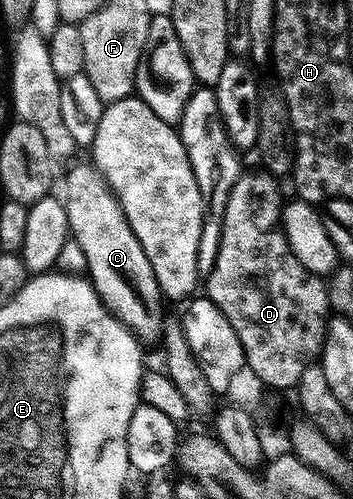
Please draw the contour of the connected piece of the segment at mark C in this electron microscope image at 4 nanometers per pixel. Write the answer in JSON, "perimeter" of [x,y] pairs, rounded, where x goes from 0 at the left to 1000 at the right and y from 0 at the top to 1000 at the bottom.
{"perimeter":[[[263,331],[221,333],[201,345],[187,365],[181,411],[207,483],[238,497],[249,557],[289,607],[394,687],[445,687],[465,667],[465,599],[431,545],[431,529],[419,513],[408,513],[397,481],[385,481],[331,401]]]}

